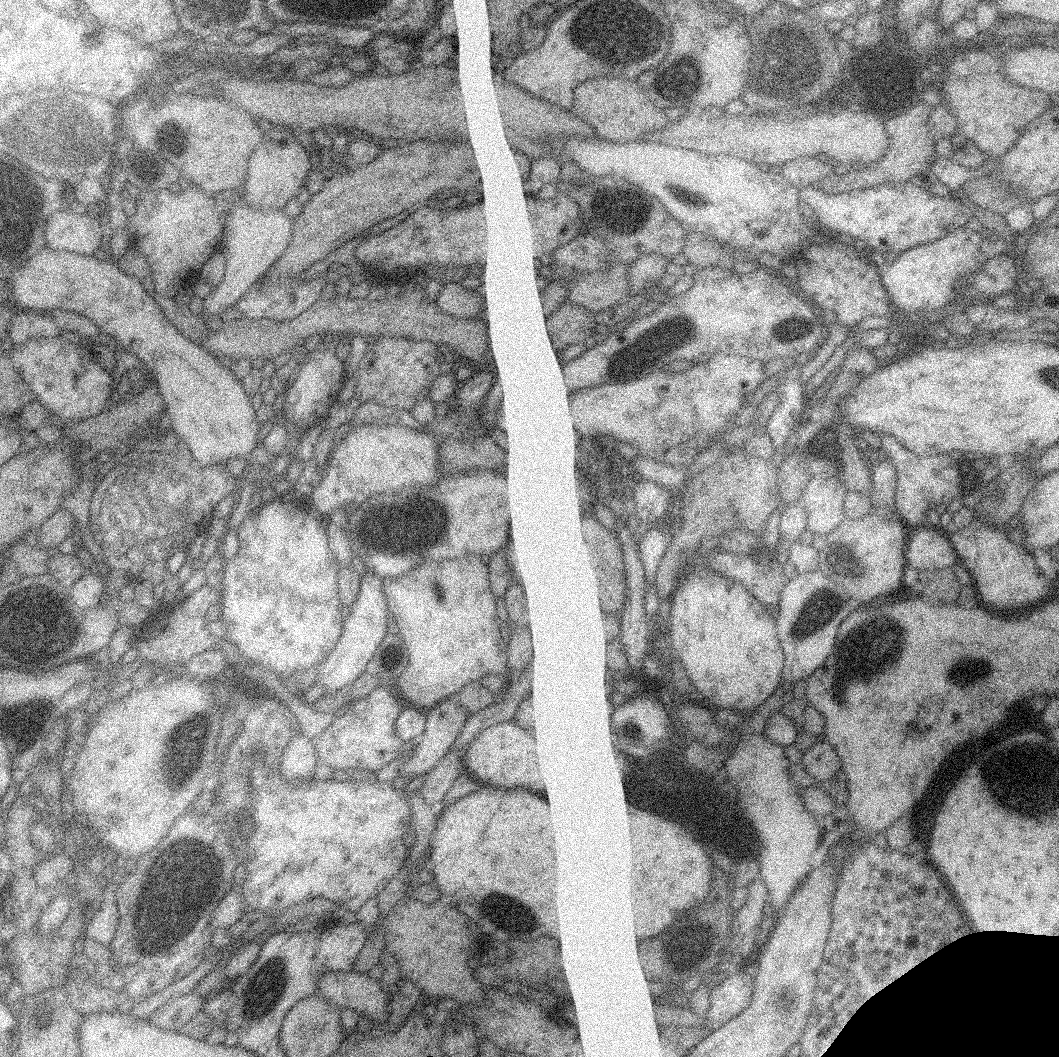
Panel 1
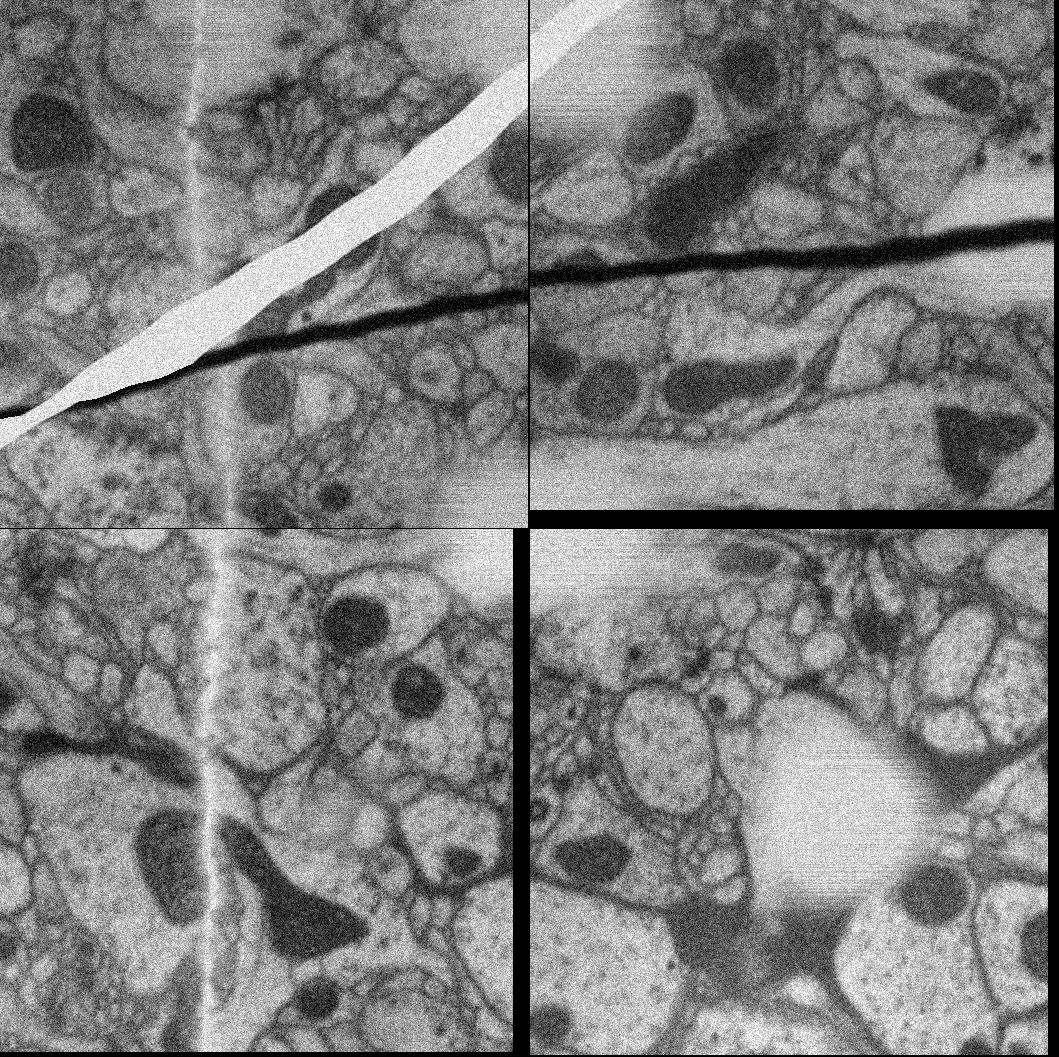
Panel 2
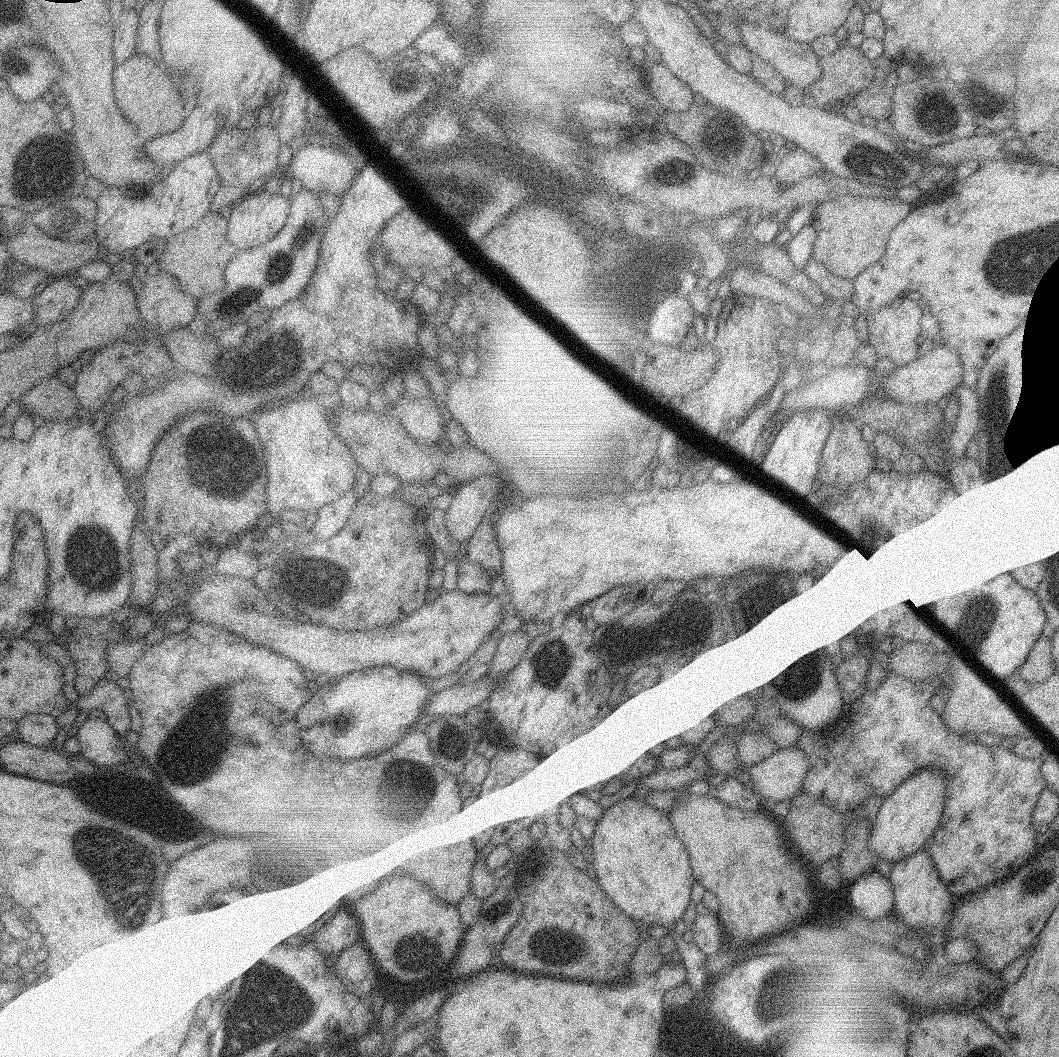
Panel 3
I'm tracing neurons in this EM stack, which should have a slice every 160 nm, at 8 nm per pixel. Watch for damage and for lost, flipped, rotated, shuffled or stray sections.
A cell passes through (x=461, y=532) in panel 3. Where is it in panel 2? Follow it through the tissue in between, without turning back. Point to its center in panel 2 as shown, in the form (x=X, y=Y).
(x=486, y=418)

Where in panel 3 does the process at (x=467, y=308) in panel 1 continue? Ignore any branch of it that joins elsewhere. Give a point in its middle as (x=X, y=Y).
(x=422, y=420)

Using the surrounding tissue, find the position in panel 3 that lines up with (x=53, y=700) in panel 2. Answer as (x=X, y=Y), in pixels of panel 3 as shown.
(x=5, y=742)

